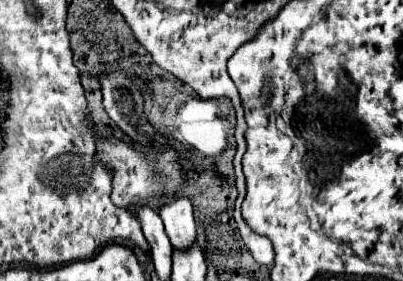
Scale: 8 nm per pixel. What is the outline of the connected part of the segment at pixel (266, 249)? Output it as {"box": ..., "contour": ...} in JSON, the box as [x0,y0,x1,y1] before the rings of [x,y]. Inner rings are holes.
{"box":[234,203,274,265],"contour":[[[236,203],[236,209],[234,209],[234,219],[236,219],[236,225],[238,225],[240,237],[246,243],[246,249],[250,251],[250,255],[256,259],[256,263],[272,265],[274,263],[274,247],[272,247],[272,243],[266,237],[260,237],[258,233],[252,233],[250,227],[246,227],[246,221],[240,215],[238,203]]]}

